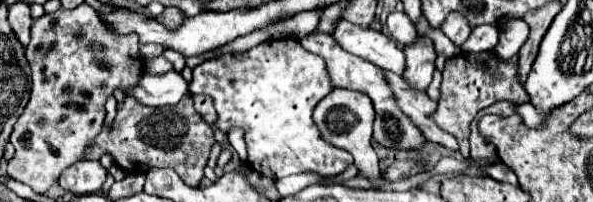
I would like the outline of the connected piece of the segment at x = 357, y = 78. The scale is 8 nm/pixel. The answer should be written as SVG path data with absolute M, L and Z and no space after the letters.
M311 32L307 36L303 36L299 40L303 44L303 48L311 54L317 54L325 60L325 66L327 66L327 74L331 78L331 84L333 86L339 86L339 88L349 88L349 90L359 90L363 94L367 94L371 100L373 100L373 106L375 106L375 130L373 130L373 140L383 144L383 146L395 146L395 148L403 148L403 150L409 150L409 148L419 148L425 138L423 134L411 124L411 120L397 108L395 100L393 100L393 94L381 74L381 70L377 66L373 66L371 62L359 58L359 56L353 56L349 52L345 52L343 48L339 48L339 44L329 36L329 34L323 34L323 32Z

